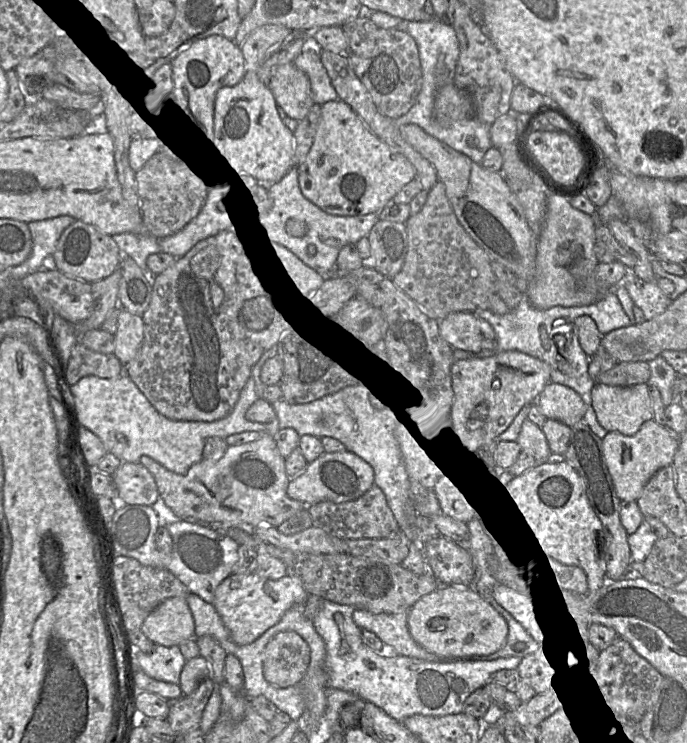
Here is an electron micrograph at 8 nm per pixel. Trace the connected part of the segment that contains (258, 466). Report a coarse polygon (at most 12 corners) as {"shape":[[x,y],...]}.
{"shape":[[273,437],[184,475],[148,456],[162,504],[188,522],[253,532],[305,504]]}

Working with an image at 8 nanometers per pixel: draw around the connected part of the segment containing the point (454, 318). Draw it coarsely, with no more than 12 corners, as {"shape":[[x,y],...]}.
{"shape":[[454,312],[439,321],[439,333],[453,348],[478,353],[478,318]]}

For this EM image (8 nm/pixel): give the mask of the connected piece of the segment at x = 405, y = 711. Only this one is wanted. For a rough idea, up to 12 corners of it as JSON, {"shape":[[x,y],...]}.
{"shape":[[324,600],[313,620],[326,687],[401,723],[461,713],[518,657],[379,656],[356,608]]}

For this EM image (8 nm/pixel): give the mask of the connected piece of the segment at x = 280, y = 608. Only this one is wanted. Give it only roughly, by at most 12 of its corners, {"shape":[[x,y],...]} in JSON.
{"shape":[[231,574],[213,606],[247,645],[304,605],[302,582]]}

